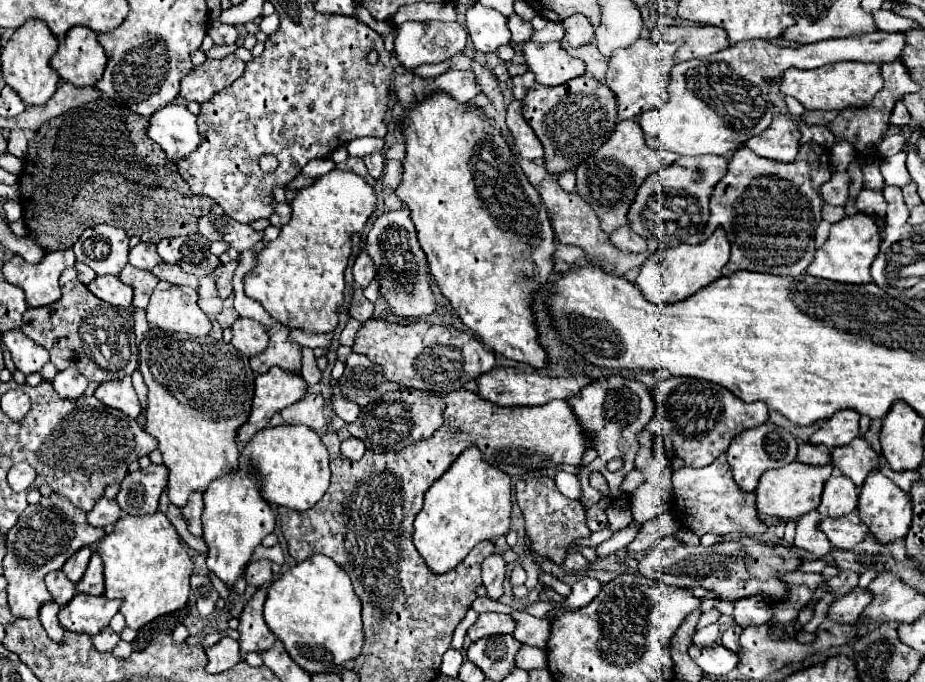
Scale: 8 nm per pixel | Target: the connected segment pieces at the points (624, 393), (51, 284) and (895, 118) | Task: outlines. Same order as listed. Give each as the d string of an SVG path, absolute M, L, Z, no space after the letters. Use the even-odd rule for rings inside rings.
M615 376L611 380L595 380L591 384L587 384L585 388L581 388L573 398L569 398L569 406L573 408L575 412L575 418L585 434L585 440L589 442L591 448L597 450L597 460L593 460L589 466L583 466L579 468L577 472L577 478L581 482L581 496L579 496L579 502L583 504L583 508L591 508L595 506L597 502L601 502L603 498L609 498L611 502L617 502L617 500L625 500L625 492L621 490L621 482L623 478L635 468L635 456L637 456L637 450L639 450L639 440L637 440L637 434L645 428L645 424L651 420L649 414L647 416L641 416L643 408L653 408L653 406L641 406L641 400L651 400L647 396L647 392L643 388L637 386L639 382L635 380L625 380L621 376ZM613 458L623 458L625 466L617 472L609 472L605 468L605 464ZM591 472L601 472L605 478L607 478L607 484L609 484L609 494L603 494L599 490L593 490L587 480L589 480L589 474Z
M71 248L49 252L39 264L29 264L21 256L11 256L3 266L3 276L7 282L23 288L27 306L47 306L61 298L59 276L75 262Z
M899 100L897 104L895 104L895 108L893 108L893 112L891 112L891 124L895 124L895 126L905 126L905 124L909 124L909 112L907 112L907 108L905 108L905 104Z

